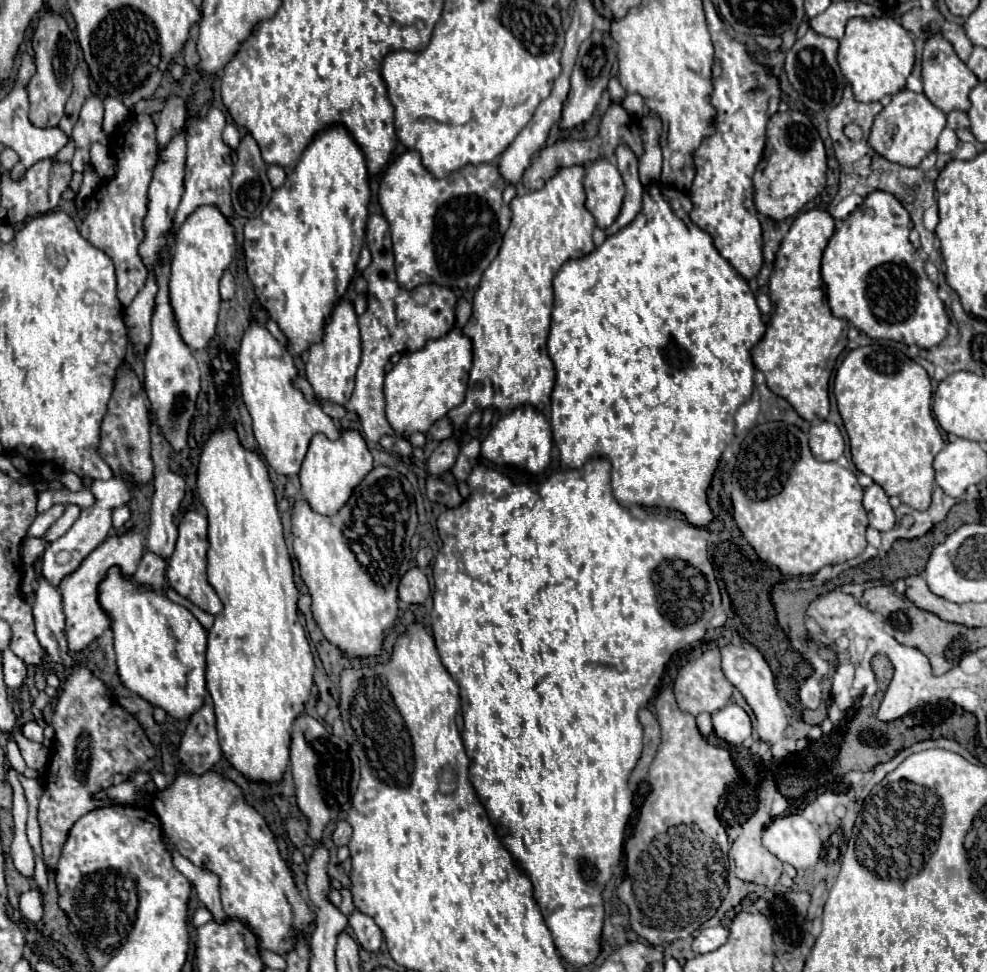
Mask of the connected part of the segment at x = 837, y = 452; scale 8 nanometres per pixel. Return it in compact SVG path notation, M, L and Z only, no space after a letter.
M815 421L809 429L809 447L819 461L837 461L843 455L845 441L831 421Z

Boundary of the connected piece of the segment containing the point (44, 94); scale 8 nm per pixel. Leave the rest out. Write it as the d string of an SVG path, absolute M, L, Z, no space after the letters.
M47 13L43 19L39 19L33 35L33 51L37 73L29 81L29 121L37 127L57 127L65 113L65 103L71 97L73 71L77 67L77 41L63 17Z

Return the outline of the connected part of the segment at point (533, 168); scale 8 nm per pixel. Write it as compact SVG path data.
M611 103L609 109L605 111L605 117L599 123L599 133L593 139L583 139L583 141L573 141L573 139L563 139L557 141L551 147L541 149L539 157L525 169L523 173L523 185L529 191L541 189L545 185L545 181L549 181L551 177L555 177L559 173L559 169L563 167L573 167L573 165L587 165L591 161L599 161L599 159L613 159L615 149L619 145L627 145L637 157L643 155L643 141L641 141L641 129L639 129L639 119L635 119L633 115L629 115L619 103Z

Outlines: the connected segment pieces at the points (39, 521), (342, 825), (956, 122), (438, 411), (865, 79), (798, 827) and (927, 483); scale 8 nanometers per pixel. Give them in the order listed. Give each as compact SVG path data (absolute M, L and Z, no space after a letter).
M53 505L49 511L37 515L31 527L27 529L27 537L43 537L45 531L63 515L63 511L65 511L65 505Z
M339 821L333 831L333 843L341 847L341 845L347 845L349 839L351 839L351 825L347 821Z
M951 111L947 115L947 127L949 129L961 129L961 127L969 127L969 117L965 111Z
M453 327L449 335L429 341L425 349L403 357L385 375L385 413L393 431L399 437L409 437L413 433L429 433L431 425L443 419L451 409L463 403L465 389L471 369L471 341Z
M857 17L847 23L845 37L839 43L839 65L843 75L851 81L857 101L879 101L905 87L915 65L915 43L901 23L891 17Z
M801 815L777 817L763 833L763 845L783 863L809 869L819 861L821 839L815 827Z
M883 343L853 349L835 375L837 407L855 455L853 463L885 489L893 513L901 505L917 511L931 505L933 459L945 445L931 413L931 393L927 371L897 347Z

